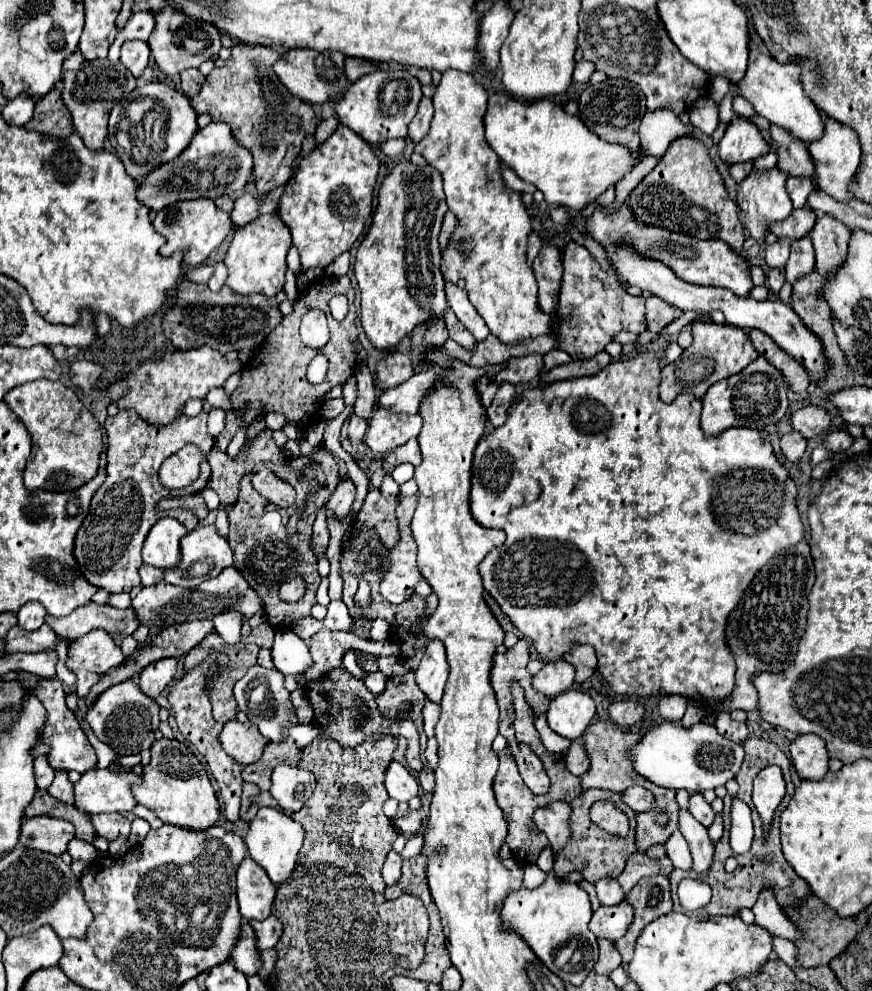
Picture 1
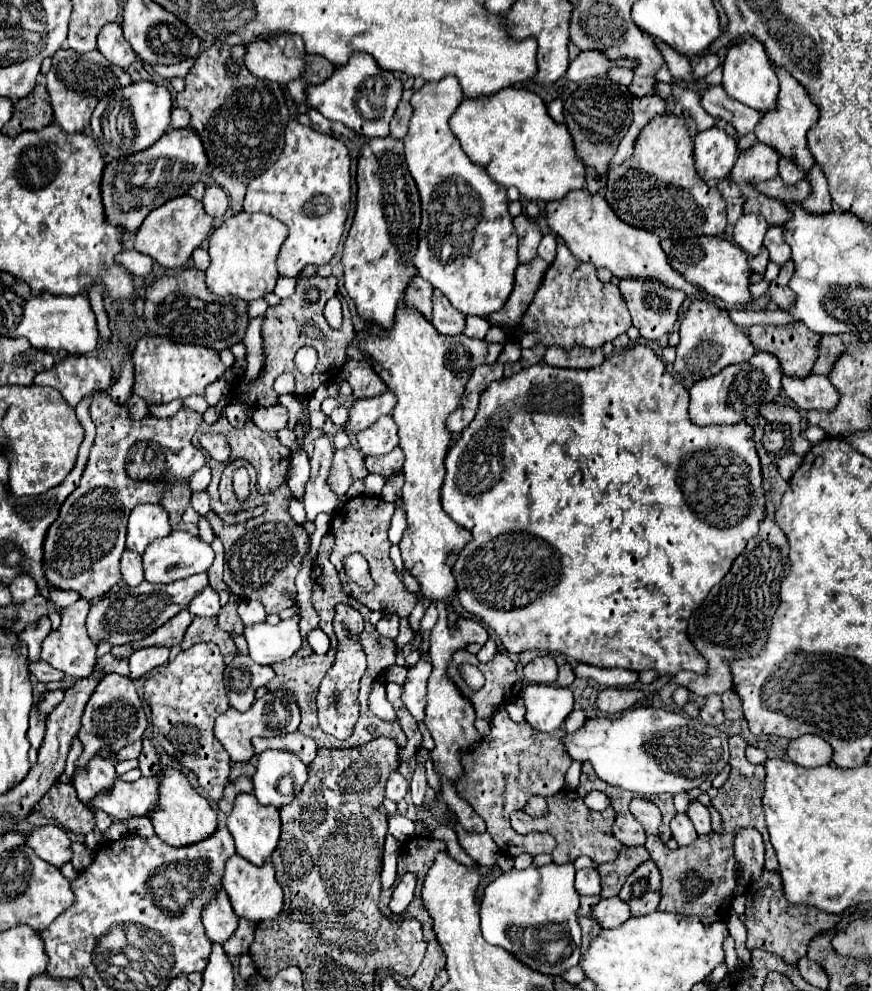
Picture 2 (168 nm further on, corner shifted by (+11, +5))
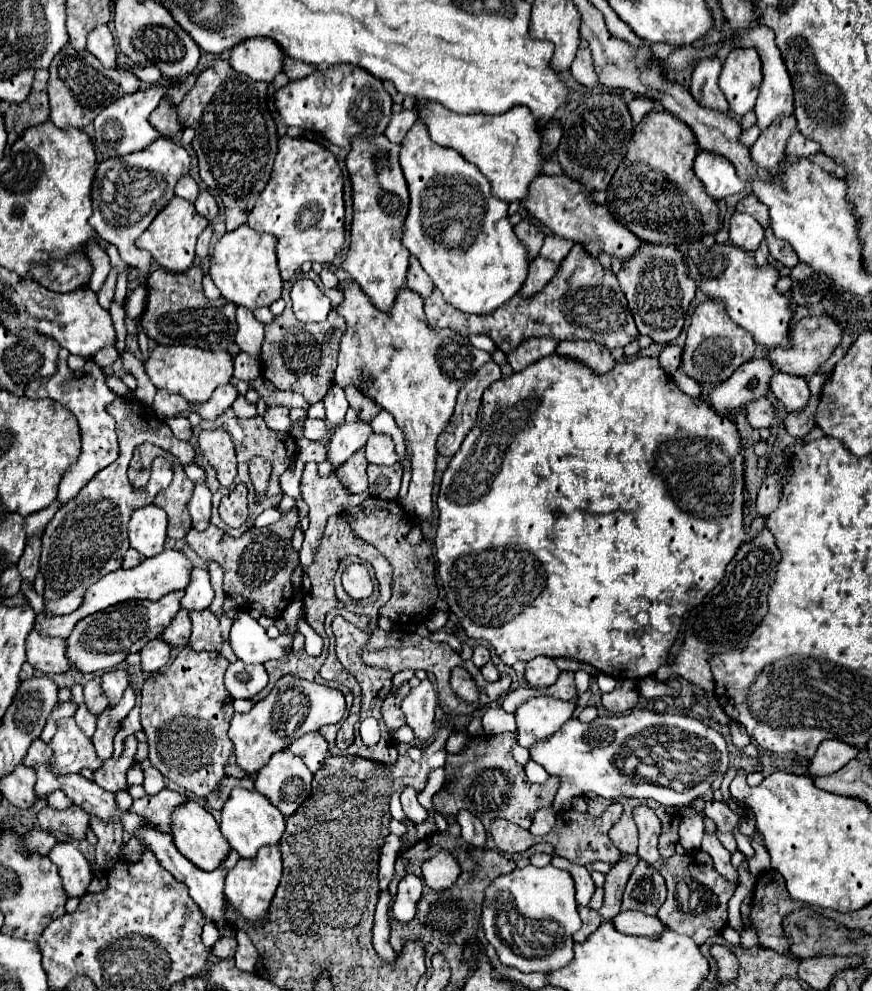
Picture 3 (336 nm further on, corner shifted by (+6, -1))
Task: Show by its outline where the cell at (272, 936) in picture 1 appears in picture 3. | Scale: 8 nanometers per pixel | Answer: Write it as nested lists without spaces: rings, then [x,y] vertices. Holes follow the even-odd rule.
[[[219,938],[215,942],[215,946],[211,948],[211,954],[217,956],[217,958],[233,958],[235,954],[235,946],[237,946],[237,940],[235,938]]]

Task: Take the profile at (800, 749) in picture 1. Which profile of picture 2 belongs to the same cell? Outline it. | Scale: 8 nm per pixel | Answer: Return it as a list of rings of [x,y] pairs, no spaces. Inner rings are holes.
[[[800,736],[792,740],[786,748],[786,754],[792,762],[804,768],[814,768],[814,766],[824,766],[830,764],[832,760],[832,748],[830,744],[820,738],[820,736]]]

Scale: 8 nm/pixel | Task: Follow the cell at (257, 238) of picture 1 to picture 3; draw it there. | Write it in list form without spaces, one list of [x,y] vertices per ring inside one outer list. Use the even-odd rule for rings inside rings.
[[[247,224],[239,226],[233,232],[227,232],[217,244],[215,252],[211,256],[211,268],[209,274],[215,282],[215,286],[221,290],[223,298],[237,306],[245,306],[249,310],[269,306],[281,296],[283,280],[279,276],[277,268],[277,256],[275,256],[275,238],[273,234],[257,234]]]

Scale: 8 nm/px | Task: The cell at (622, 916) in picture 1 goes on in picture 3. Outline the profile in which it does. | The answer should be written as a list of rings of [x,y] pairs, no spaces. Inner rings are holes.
[[[619,912],[613,918],[613,924],[623,934],[643,938],[661,938],[661,930],[667,928],[657,916],[645,916],[641,912]]]

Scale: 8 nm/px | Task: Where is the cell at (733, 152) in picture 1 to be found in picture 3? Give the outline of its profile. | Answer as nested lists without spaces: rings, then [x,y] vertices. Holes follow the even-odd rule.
[[[699,152],[693,170],[713,200],[721,200],[745,190],[745,182],[737,178],[735,166],[725,156]]]

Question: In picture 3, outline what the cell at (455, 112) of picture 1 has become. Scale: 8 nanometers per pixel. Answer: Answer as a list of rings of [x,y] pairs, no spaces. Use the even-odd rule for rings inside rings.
[[[417,122],[409,132],[407,136],[403,138],[401,142],[401,168],[403,168],[403,174],[405,174],[405,180],[407,180],[407,186],[409,186],[409,214],[405,218],[405,230],[403,230],[403,236],[401,236],[401,242],[405,242],[405,248],[419,258],[423,270],[431,276],[435,288],[441,290],[443,298],[463,310],[463,312],[469,312],[469,314],[489,314],[493,312],[495,308],[499,308],[501,304],[505,304],[507,300],[511,300],[523,286],[525,278],[527,278],[527,268],[529,268],[529,258],[527,258],[527,250],[525,250],[525,244],[521,244],[521,240],[515,236],[513,232],[513,226],[509,224],[509,218],[507,218],[507,202],[505,200],[499,200],[491,194],[489,190],[489,180],[483,178],[483,174],[471,164],[467,162],[465,158],[461,158],[461,154],[457,154],[457,150],[453,148],[443,148],[443,146],[437,146],[429,140],[429,134],[425,130],[425,126],[421,126],[421,122]]]

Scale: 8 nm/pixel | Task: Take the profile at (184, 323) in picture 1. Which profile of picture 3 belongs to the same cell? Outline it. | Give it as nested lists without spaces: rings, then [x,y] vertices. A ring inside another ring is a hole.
[[[191,266],[181,274],[155,270],[147,278],[147,308],[141,324],[147,336],[157,344],[187,344],[203,350],[227,350],[237,332],[235,306],[231,302],[207,300],[201,286],[203,272],[199,266]]]

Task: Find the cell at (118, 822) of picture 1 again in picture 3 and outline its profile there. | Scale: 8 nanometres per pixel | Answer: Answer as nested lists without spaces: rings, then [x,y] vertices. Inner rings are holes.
[[[47,806],[39,812],[39,824],[47,832],[61,832],[71,840],[85,840],[89,816],[79,806],[71,806],[67,810],[53,810]]]

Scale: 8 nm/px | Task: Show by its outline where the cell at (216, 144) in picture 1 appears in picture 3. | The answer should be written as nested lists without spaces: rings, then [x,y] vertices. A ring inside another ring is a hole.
[[[157,138],[157,142],[149,144],[137,154],[127,154],[125,158],[105,158],[97,164],[95,180],[91,186],[93,214],[89,218],[89,224],[103,242],[117,246],[119,256],[127,266],[139,270],[141,282],[147,278],[153,258],[149,252],[139,250],[135,246],[135,240],[175,196],[175,182],[189,172],[189,164],[191,154],[167,138]]]

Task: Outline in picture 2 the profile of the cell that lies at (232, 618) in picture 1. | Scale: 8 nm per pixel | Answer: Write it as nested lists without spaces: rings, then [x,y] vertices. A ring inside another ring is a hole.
[[[210,586],[206,590],[202,590],[200,594],[196,594],[196,598],[190,602],[190,612],[194,616],[202,616],[202,618],[216,618],[220,612],[220,598],[218,592],[214,592]]]

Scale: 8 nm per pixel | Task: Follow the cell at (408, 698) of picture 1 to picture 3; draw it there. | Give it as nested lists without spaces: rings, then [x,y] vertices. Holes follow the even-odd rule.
[[[389,694],[383,700],[381,706],[381,714],[383,714],[383,722],[387,724],[387,728],[401,728],[405,724],[405,716],[401,712],[401,694]]]

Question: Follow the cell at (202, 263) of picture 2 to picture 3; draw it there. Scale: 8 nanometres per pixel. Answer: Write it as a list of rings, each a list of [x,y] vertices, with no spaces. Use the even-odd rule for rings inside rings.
[[[209,224],[203,234],[199,236],[197,240],[197,256],[199,258],[205,258],[209,254],[209,242],[211,242],[211,236],[213,236],[213,224]]]

